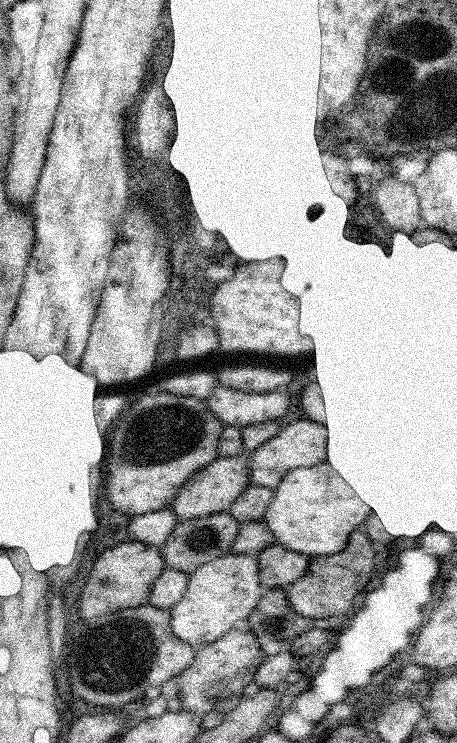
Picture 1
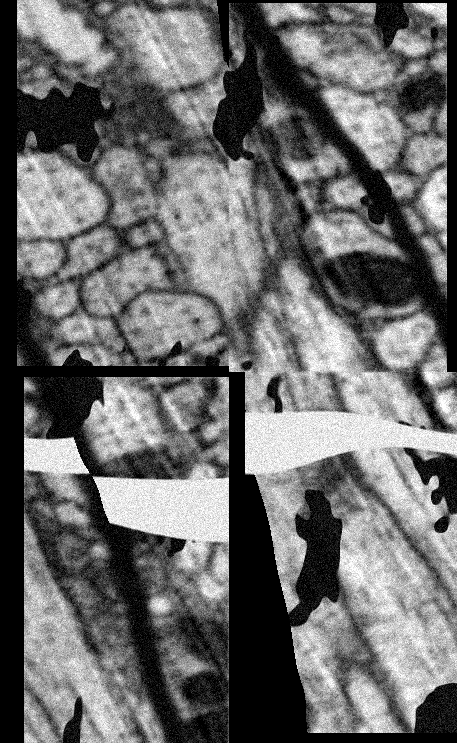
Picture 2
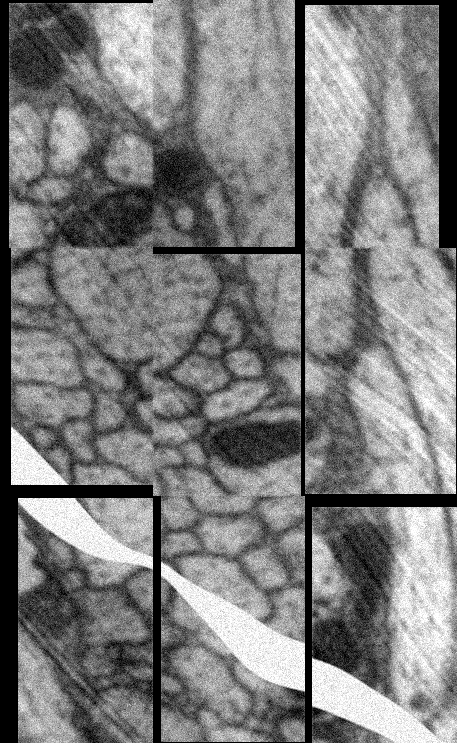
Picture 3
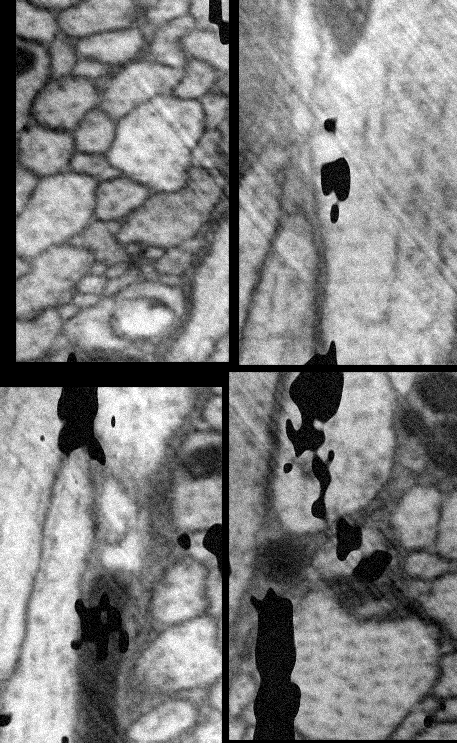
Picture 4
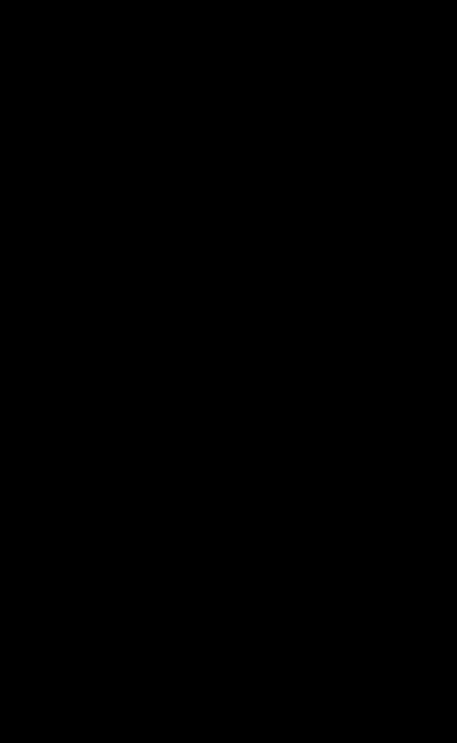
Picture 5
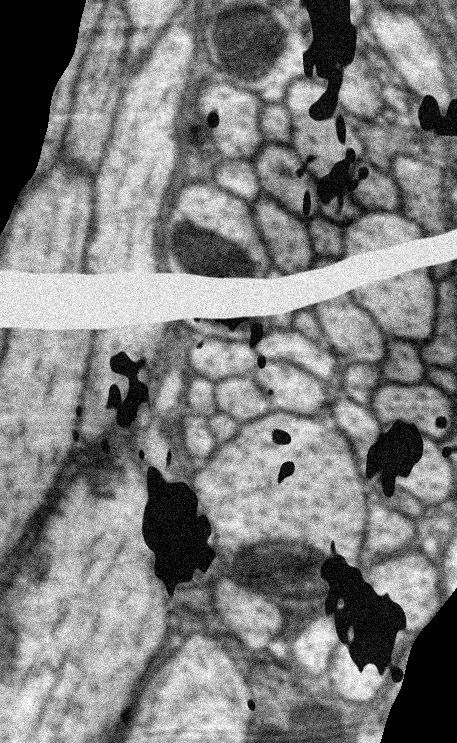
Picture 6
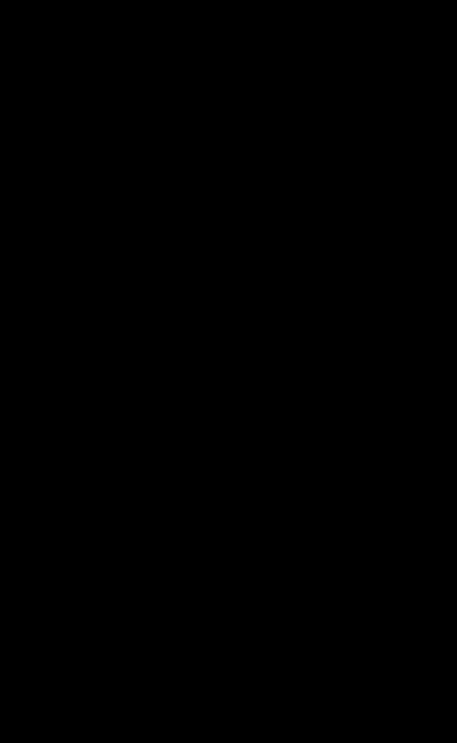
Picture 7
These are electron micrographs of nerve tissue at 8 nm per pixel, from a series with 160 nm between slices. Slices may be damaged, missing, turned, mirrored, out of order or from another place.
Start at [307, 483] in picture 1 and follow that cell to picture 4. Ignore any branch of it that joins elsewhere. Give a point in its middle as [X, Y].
[153, 144]

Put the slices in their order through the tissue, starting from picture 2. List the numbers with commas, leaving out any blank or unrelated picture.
2, 1, 6, 3, 4

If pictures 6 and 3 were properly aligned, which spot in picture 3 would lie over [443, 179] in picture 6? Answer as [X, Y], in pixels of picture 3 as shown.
[107, 639]

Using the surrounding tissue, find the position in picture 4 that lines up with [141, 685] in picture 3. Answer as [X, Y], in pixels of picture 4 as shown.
[110, 286]

